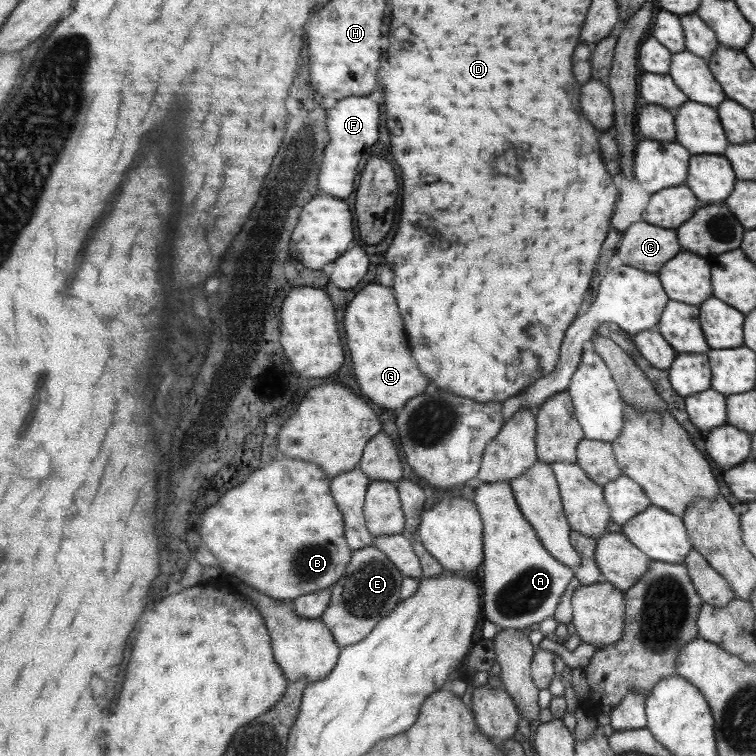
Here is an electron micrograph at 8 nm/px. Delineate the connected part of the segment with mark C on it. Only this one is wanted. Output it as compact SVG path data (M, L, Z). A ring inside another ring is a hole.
M638 221L617 242L616 253L626 266L658 274L663 266L683 251L678 231Z

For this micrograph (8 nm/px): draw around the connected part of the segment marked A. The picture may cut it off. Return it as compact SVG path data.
M509 481L475 483L472 501L478 506L483 520L483 553L484 553L484 616L502 629L524 629L534 623L546 621L554 617L556 606L572 580L572 568L564 566L540 542L536 529L524 518L523 511L515 500L515 492Z

